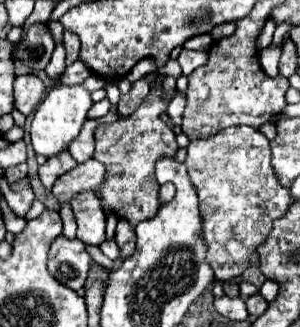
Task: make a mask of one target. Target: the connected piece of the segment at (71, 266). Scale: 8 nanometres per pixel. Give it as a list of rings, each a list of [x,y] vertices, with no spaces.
[[[63,234],[57,236],[49,248],[47,270],[57,282],[71,290],[79,290],[87,278],[91,256],[85,252],[81,240],[67,240]]]

